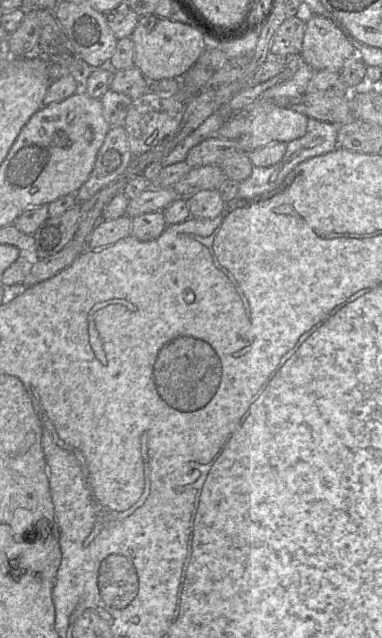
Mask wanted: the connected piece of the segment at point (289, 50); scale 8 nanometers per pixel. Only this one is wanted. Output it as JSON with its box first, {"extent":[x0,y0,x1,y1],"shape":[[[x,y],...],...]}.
{"extent":[271,16,305,56],"shape":[[[292,16],[286,19],[274,35],[271,53],[281,56],[300,54],[305,27],[302,17]]]}

